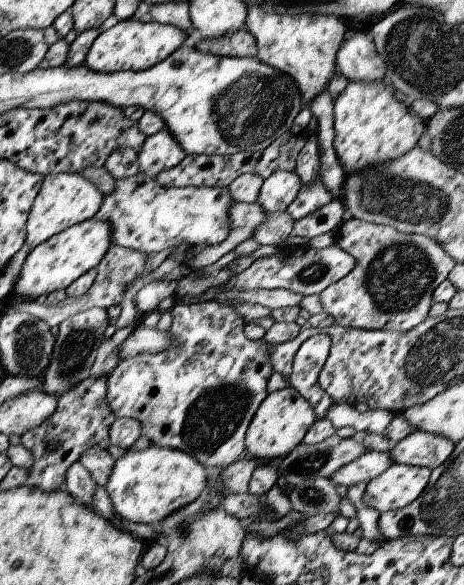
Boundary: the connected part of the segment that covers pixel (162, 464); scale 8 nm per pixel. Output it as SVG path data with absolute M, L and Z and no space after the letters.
M151 444L146 450L126 450L125 454L114 462L114 467L104 488L110 496L111 506L116 513L120 514L122 519L157 527L172 512L203 496L202 492L205 490L207 482L206 468L185 451Z

